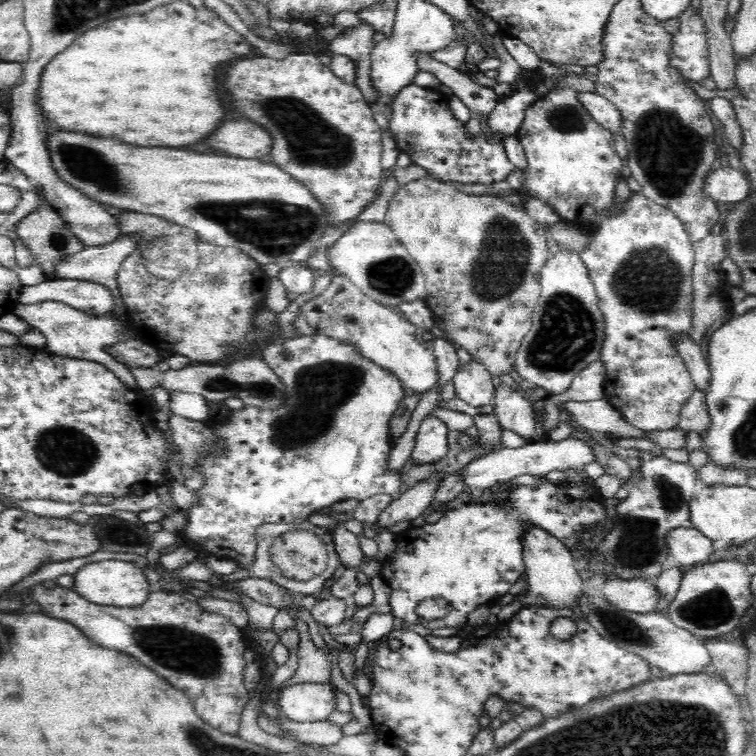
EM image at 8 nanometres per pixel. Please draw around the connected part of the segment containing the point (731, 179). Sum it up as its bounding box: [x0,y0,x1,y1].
[703,164,754,203]

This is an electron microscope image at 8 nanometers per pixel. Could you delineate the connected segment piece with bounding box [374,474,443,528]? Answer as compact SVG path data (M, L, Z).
M435 474L408 488L400 495L399 499L393 500L380 513L378 520L374 524L380 528L390 528L396 522L419 520L419 517L424 514L424 510L432 502L437 486L442 479Z

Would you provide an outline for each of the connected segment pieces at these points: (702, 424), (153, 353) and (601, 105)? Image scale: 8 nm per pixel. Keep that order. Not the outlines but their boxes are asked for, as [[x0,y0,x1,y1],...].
[[676,387,710,438],[104,338,162,368],[577,92,621,132]]

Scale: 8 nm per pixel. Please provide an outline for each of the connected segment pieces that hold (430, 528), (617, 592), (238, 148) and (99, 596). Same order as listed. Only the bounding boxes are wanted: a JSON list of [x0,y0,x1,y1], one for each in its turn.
[[384,476,610,628],[603,579,660,614],[204,120,273,158],[74,559,150,607]]

